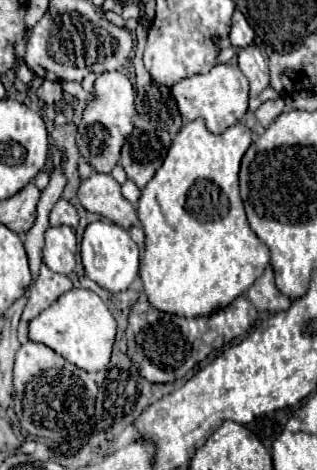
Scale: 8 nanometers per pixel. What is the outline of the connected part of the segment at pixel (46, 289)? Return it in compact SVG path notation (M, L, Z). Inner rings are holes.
M43 265L35 287L29 291L29 301L25 305L25 311L23 311L21 319L31 321L41 311L45 311L59 295L67 293L71 287L73 287L73 283L71 283L71 279L67 275L55 273L47 265Z

